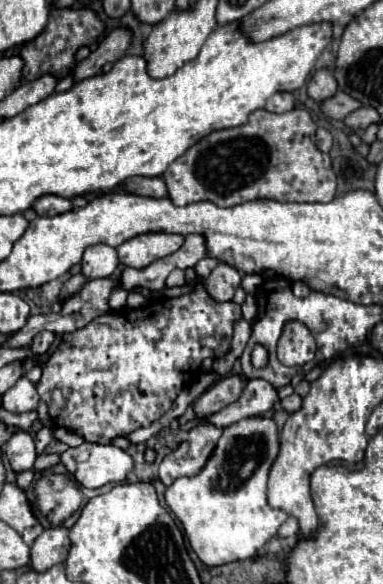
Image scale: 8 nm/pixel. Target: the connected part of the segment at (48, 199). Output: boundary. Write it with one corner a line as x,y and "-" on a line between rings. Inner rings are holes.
43,195
33,203
33,209
37,215
61,215
73,209
69,199
63,199
59,195

